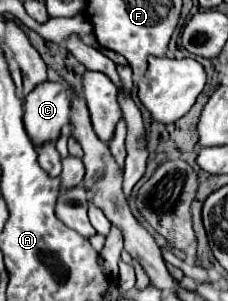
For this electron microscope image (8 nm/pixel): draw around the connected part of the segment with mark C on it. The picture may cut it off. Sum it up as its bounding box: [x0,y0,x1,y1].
[24,81,70,145]

